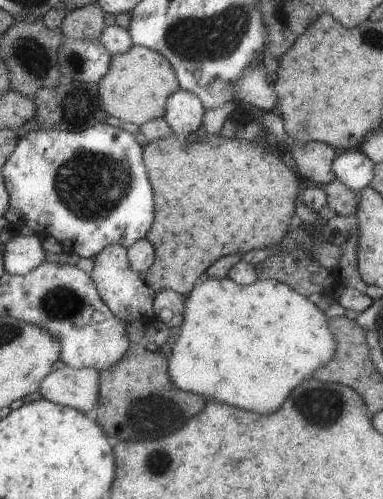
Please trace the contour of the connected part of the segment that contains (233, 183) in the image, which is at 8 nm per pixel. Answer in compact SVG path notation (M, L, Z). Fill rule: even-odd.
M171 133L166 139L144 142L144 161L148 161L152 189L156 189L156 225L152 225L152 233L148 233L146 239L160 257L160 263L155 259L148 267L145 281L156 293L172 290L186 296L196 283L194 279L198 273L202 273L210 261L228 257L228 253L248 253L250 249L274 246L286 234L288 223L294 215L298 181L292 169L286 167L274 151L270 155L268 147L258 141L207 135L207 141L202 143L188 143L188 140L184 143L183 138ZM204 169L208 169L208 179L216 183L204 183Z

